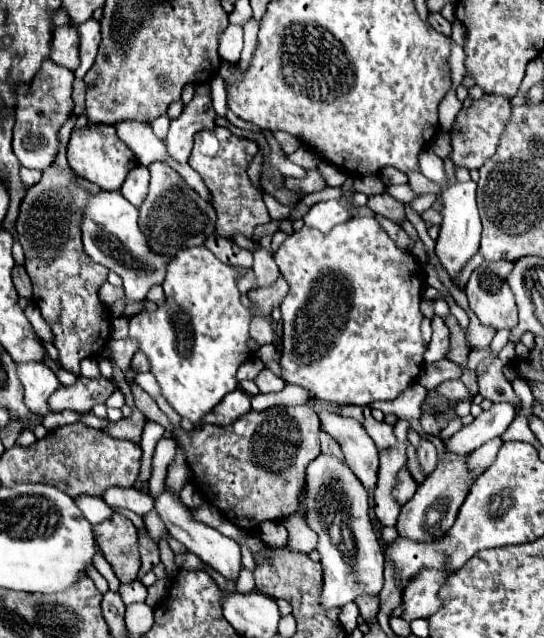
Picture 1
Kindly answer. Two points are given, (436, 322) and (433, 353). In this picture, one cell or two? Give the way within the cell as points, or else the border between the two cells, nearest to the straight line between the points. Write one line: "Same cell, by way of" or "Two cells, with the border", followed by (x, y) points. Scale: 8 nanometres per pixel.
Same cell, by way of (436, 338)

